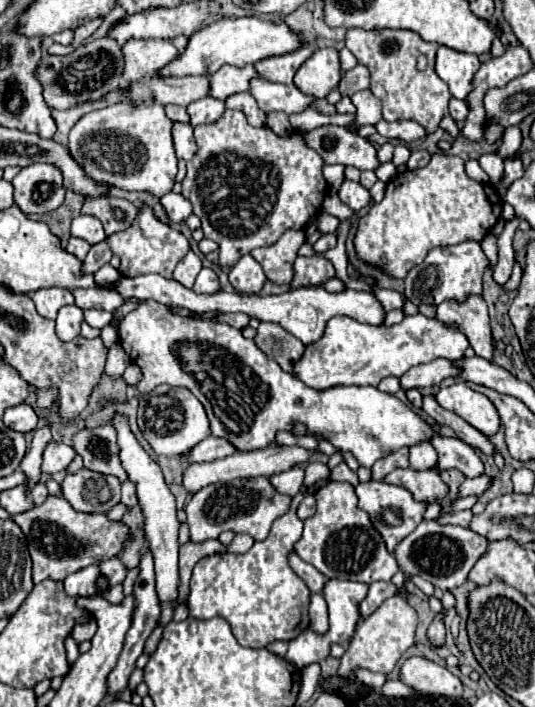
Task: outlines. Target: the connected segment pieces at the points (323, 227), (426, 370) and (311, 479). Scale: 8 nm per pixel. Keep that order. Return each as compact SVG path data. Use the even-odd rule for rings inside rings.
M322 214L322 216L320 216L318 230L320 230L322 234L326 234L326 232L334 232L336 228L338 228L338 218L334 218L334 216L330 216L330 214Z
M436 358L434 362L428 364L420 364L414 366L414 370L408 370L402 378L402 390L410 390L410 388L424 388L424 386L434 386L440 384L444 378L452 376L452 378L460 378L462 368L456 368L452 360L446 358Z
M310 462L306 466L306 478L304 478L304 486L312 486L318 480L326 480L330 478L330 468L322 462Z

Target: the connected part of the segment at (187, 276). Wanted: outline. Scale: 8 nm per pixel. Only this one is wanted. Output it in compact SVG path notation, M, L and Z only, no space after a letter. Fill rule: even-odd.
M190 250L178 264L176 264L176 270L174 270L174 280L178 280L182 286L186 288L192 288L198 272L202 270L202 260Z

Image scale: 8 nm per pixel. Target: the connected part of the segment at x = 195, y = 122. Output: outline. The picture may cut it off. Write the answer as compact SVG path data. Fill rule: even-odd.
M200 98L188 106L190 114L190 126L200 126L208 122L216 122L226 106L222 106L222 100L218 98Z

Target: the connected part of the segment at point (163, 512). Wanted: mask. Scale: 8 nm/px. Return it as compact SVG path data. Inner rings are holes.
M112 414L112 428L116 430L116 444L120 450L120 462L128 474L128 480L136 484L138 506L144 516L144 532L150 542L150 550L154 556L156 570L156 590L162 602L174 602L178 598L178 518L174 496L164 480L160 466L146 454L136 436L128 426L128 418L124 414Z

